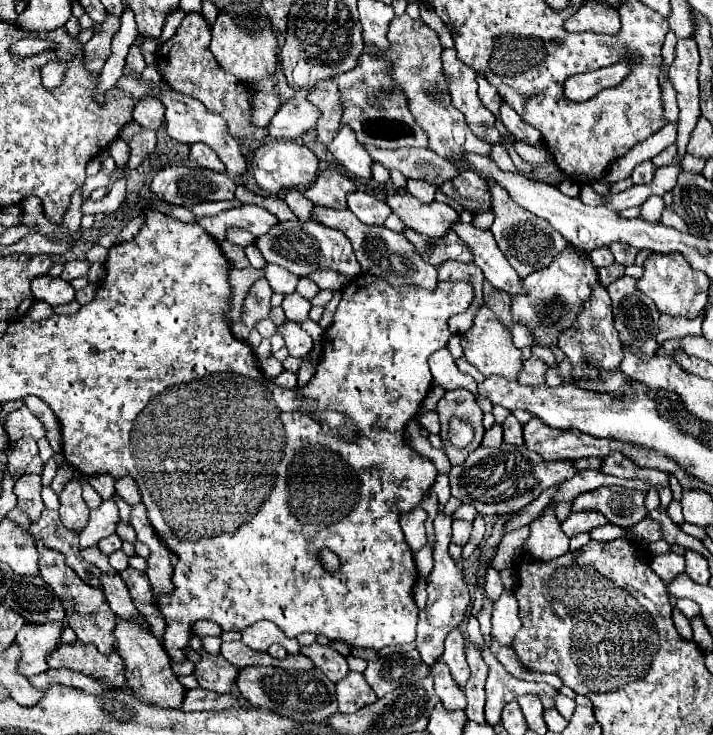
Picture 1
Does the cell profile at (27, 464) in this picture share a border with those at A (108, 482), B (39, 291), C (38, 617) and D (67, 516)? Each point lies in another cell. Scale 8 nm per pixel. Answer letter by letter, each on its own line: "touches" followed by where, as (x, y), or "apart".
A: apart
B: apart
C: apart
D: apart

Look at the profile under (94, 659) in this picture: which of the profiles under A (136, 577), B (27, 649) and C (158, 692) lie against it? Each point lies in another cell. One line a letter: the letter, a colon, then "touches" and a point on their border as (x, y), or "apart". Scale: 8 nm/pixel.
A: apart
B: touches (50, 652)
C: touches (123, 665)

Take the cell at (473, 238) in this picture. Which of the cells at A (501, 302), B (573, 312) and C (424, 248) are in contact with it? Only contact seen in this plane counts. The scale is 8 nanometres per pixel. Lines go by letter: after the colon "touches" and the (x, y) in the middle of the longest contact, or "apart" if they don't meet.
A: touches (497, 287)
B: touches (520, 288)
C: touches (463, 242)

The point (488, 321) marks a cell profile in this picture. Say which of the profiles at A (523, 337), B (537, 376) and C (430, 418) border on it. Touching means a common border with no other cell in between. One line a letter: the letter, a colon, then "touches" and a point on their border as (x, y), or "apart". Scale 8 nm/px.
A: touches (512, 342)
B: touches (519, 369)
C: apart

